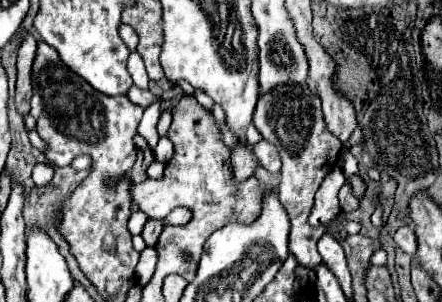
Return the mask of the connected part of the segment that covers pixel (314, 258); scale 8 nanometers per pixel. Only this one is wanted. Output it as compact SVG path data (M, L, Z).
M281 85L271 93L259 97L253 125L259 129L263 139L273 143L279 149L283 167L281 167L281 183L279 183L279 201L289 213L291 219L291 235L289 235L289 251L295 255L299 265L309 269L321 263L321 255L317 253L317 239L325 233L325 227L311 227L307 223L309 211L313 207L313 197L325 179L325 175L333 169L341 141L333 137L323 123L321 101L309 87L299 85Z

